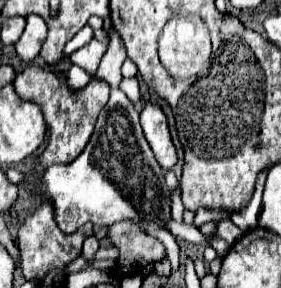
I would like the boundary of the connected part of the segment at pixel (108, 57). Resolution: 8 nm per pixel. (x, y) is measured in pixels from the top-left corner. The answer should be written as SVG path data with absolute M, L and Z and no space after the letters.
M116 31L110 33L110 45L100 61L100 67L96 71L96 77L106 81L110 87L118 87L120 81L122 81L122 75L120 75L120 67L126 59L126 49L122 45L122 39L118 37Z

